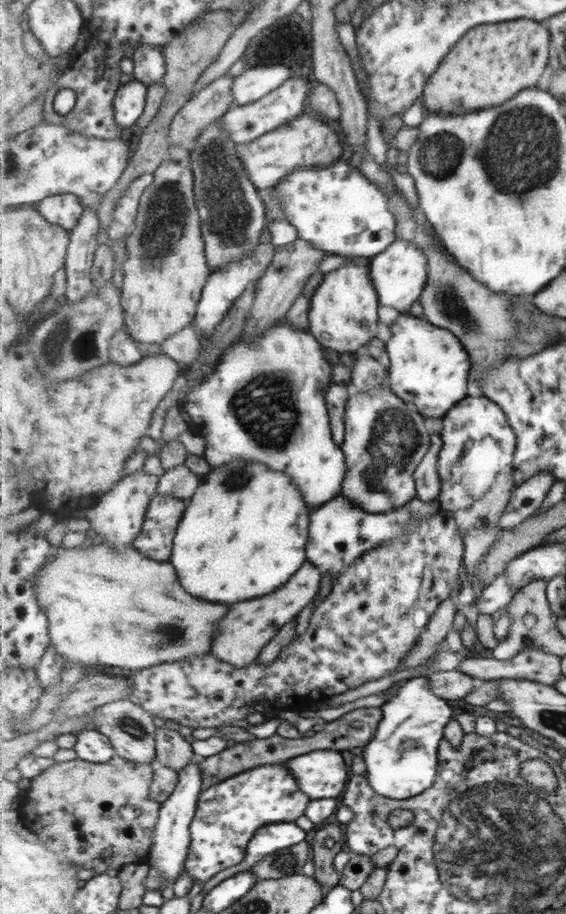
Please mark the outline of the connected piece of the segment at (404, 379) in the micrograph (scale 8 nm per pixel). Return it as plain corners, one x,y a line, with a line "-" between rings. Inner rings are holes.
407,313
402,314
394,321
392,328
393,338
390,337
386,343
386,349
390,356
389,374
386,375
386,378
390,381
390,387
401,400
415,405
423,417
443,419
451,408
456,407
463,398
468,397
472,356
463,343
459,342
459,338
453,336
453,332
431,324
422,316
412,317

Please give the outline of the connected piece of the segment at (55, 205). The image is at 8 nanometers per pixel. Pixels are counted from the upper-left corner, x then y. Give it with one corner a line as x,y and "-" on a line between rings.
64,194
49,196
36,208
49,222
57,223
72,232
84,213
85,206
77,195

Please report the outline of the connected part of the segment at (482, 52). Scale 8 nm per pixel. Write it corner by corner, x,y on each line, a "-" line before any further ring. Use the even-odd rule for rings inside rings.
536,20
505,22
501,28
499,24
473,28
473,32
449,52
445,64
433,74
433,80
428,80
423,94
424,115
435,111
448,115
463,114
497,106
503,104
503,100
511,100
521,90
539,84
539,80
543,82
550,66
549,31

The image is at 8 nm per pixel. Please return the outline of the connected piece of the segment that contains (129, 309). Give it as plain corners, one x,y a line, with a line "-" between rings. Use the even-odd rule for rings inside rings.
167,160
154,172
153,184
142,194
135,230
131,232
128,260
124,266
122,305
131,337
139,342
161,345
169,336
183,330
196,318
205,285
212,270
206,256
200,211
196,206
194,172
177,161

